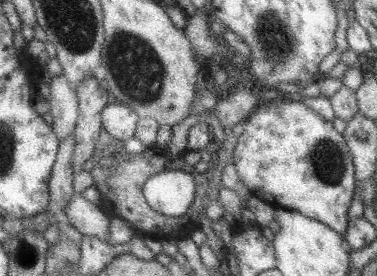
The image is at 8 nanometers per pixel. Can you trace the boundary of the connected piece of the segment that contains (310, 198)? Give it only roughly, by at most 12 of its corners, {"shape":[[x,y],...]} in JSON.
{"shape":[[298,97],[257,105],[233,148],[250,195],[345,242],[342,134]]}

